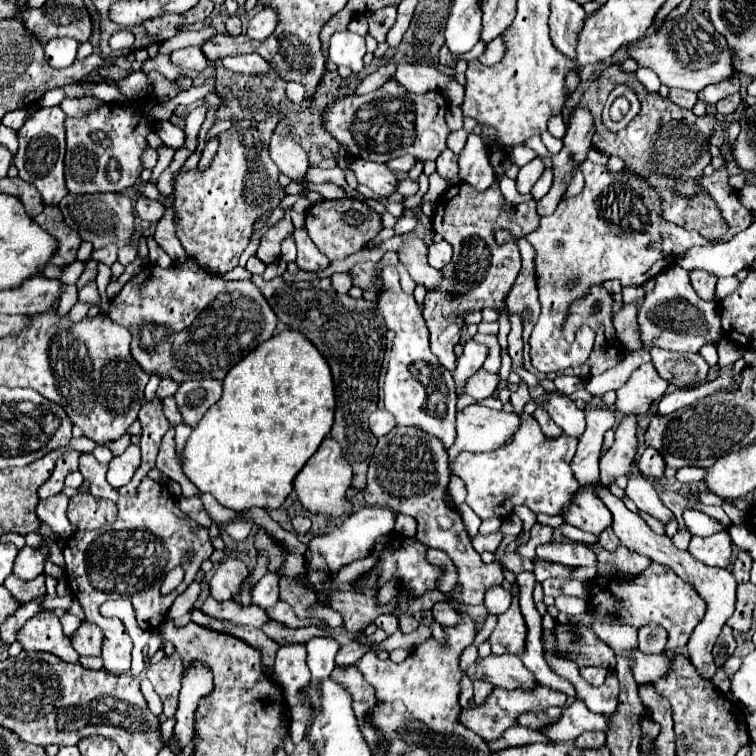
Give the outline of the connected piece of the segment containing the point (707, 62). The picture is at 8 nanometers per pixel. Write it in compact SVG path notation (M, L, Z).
M690 9L678 19L666 19L656 33L638 41L628 53L638 61L638 65L656 71L664 85L694 93L700 93L710 83L720 83L734 75L732 51L726 37L718 33L712 21L696 9Z

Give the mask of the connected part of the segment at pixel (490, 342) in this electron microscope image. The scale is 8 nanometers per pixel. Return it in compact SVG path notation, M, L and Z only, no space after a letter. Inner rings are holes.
M476 333L474 339L478 343L488 345L488 357L484 361L484 369L490 371L490 373L498 373L498 369L500 369L500 345L496 341L496 335L480 335L480 333Z

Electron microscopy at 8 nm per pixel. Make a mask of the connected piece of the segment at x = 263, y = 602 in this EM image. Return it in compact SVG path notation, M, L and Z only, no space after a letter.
M267 572L253 587L251 593L253 604L267 609L279 600L279 577Z

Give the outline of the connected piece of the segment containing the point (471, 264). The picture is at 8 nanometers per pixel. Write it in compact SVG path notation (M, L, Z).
M468 183L452 185L436 205L436 213L432 217L434 231L442 235L454 247L454 257L442 273L446 273L446 285L442 289L434 289L434 293L426 295L426 309L424 319L430 331L430 345L432 353L438 361L448 369L454 371L456 353L454 345L460 339L462 329L462 315L468 311L480 311L490 305L504 307L504 297L514 285L514 279L520 269L520 253L516 243L496 245L494 229L504 227L514 233L514 237L524 237L530 231L538 229L540 217L536 211L536 203L520 203L510 209L504 207L504 195L498 183L492 183L486 191L478 191Z

